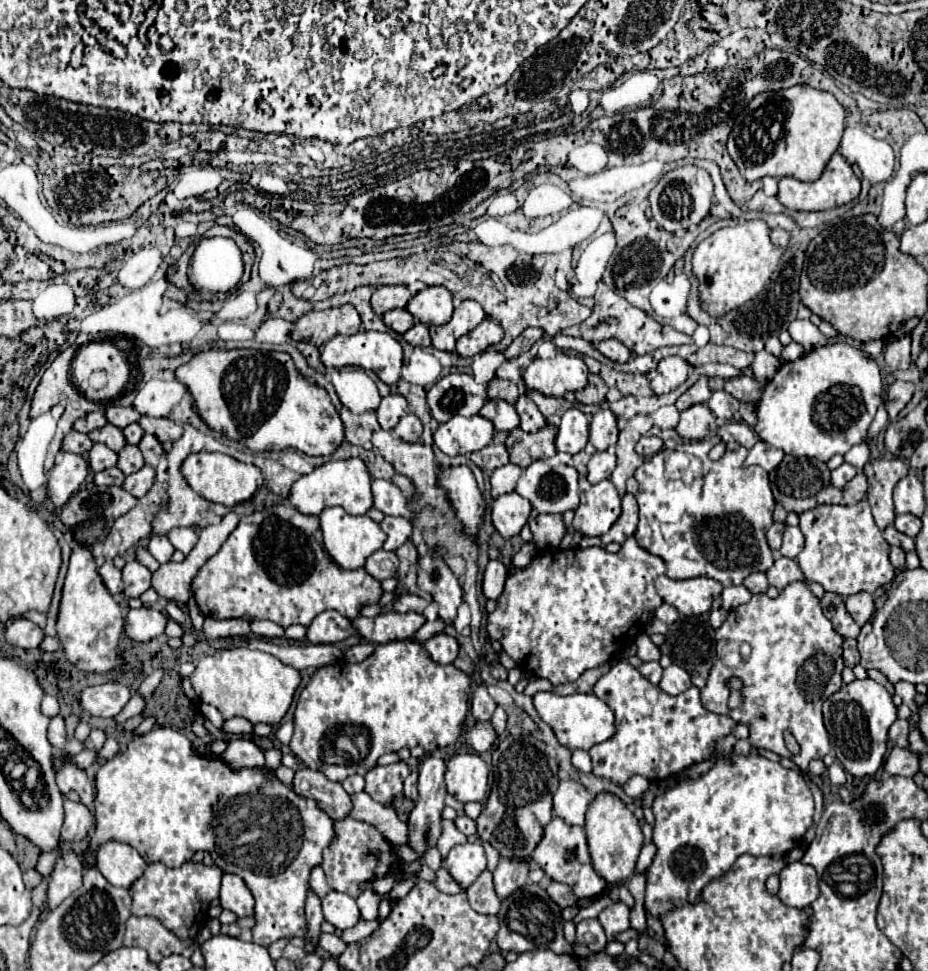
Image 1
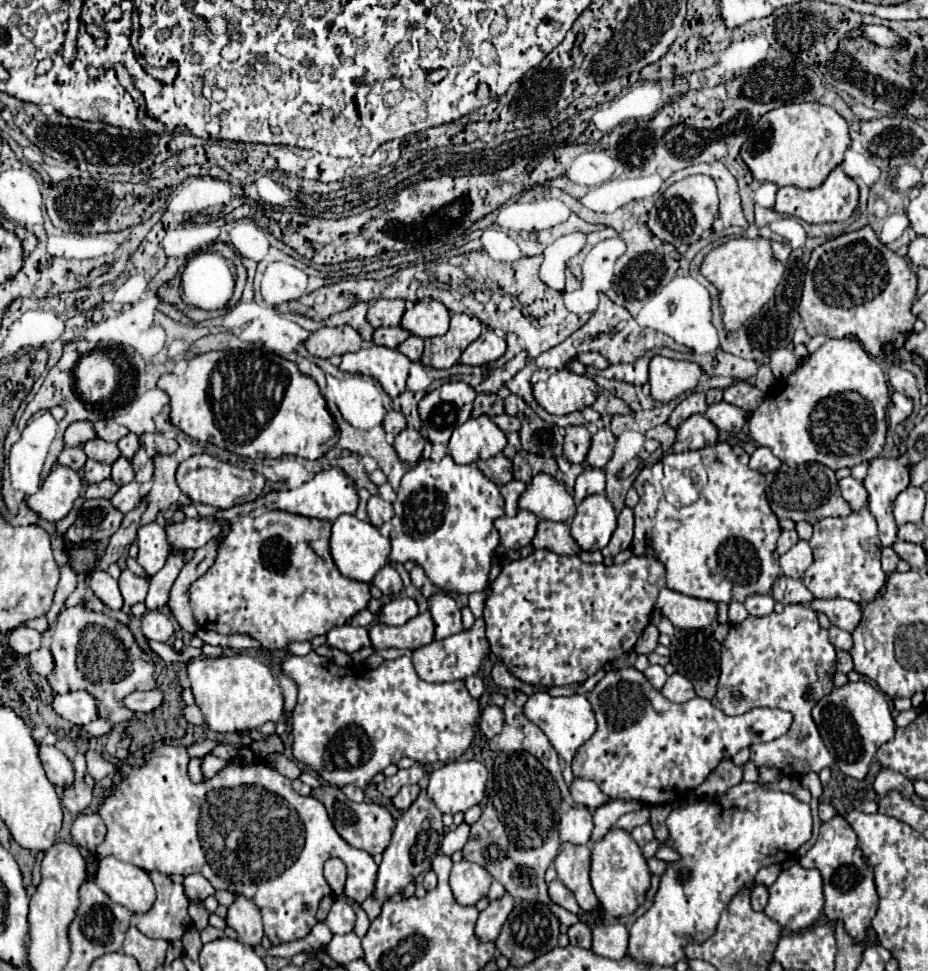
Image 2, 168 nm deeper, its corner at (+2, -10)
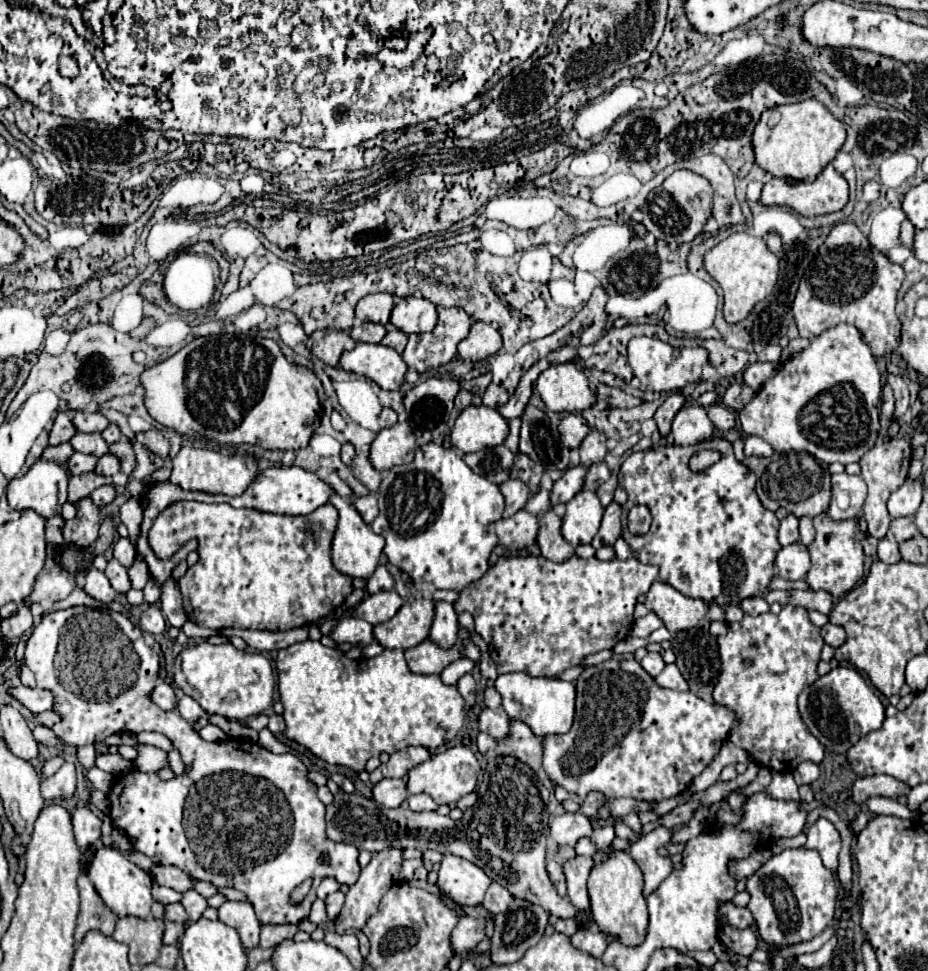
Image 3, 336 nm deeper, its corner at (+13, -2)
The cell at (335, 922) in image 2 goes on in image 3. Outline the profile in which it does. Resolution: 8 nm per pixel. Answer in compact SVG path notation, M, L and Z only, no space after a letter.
M334 892L334 894L328 894L326 896L326 914L328 914L328 920L334 922L344 906L344 894L342 892Z

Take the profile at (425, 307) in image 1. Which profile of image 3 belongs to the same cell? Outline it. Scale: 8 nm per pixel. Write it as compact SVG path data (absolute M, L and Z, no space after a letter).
M422 296L400 298L390 316L390 324L406 334L432 332L436 322L438 322L436 306Z

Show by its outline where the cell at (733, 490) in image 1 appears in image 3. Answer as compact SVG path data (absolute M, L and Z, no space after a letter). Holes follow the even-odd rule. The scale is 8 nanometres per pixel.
M714 436L694 446L662 444L646 452L634 452L624 460L618 472L618 484L628 492L624 512L638 504L650 508L652 526L648 534L632 536L624 520L622 538L628 542L634 558L644 564L656 564L660 568L660 582L670 584L672 588L690 598L700 598L708 604L718 606L740 604L740 600L750 596L764 596L770 580L774 578L774 556L780 550L780 544L776 540L776 528L780 522L774 512L766 510L760 504L754 490L756 476L752 476L752 470L734 458L732 444L726 438ZM704 448L722 452L722 458L702 472L692 472L688 468L688 460L694 452Z

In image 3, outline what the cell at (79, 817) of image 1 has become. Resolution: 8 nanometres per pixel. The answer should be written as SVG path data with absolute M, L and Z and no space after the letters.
M78 806L72 812L72 826L74 826L76 844L82 850L86 850L90 844L94 844L100 838L100 824L102 824L102 820L86 806Z

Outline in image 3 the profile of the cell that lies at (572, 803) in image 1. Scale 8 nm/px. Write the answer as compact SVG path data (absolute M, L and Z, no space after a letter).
M564 812L550 820L550 836L558 844L574 846L574 842L582 836L592 834L592 824L582 812Z

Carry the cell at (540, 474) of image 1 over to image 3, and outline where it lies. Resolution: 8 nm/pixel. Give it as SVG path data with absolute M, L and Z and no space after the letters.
M542 488L536 494L532 494L528 498L526 506L524 506L524 510L530 512L530 514L534 514L534 516L544 514L548 508L550 508L550 492L548 490L542 490Z

